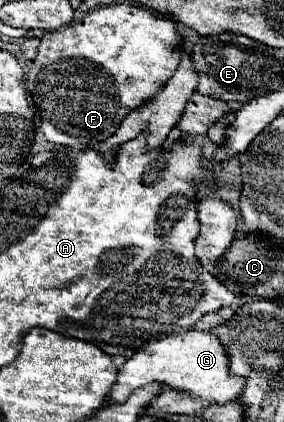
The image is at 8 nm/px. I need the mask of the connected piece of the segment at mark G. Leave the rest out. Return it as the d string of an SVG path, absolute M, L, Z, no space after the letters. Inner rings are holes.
M185 329L181 333L171 333L167 337L151 341L145 349L137 351L119 371L117 383L113 385L107 401L109 403L127 401L127 397L133 389L143 387L153 381L161 381L173 389L187 391L187 393L207 399L211 403L235 401L235 399L239 399L239 393L243 393L243 389L247 385L247 379L231 373L229 355L227 355L223 341L213 333L193 331L193 329Z

